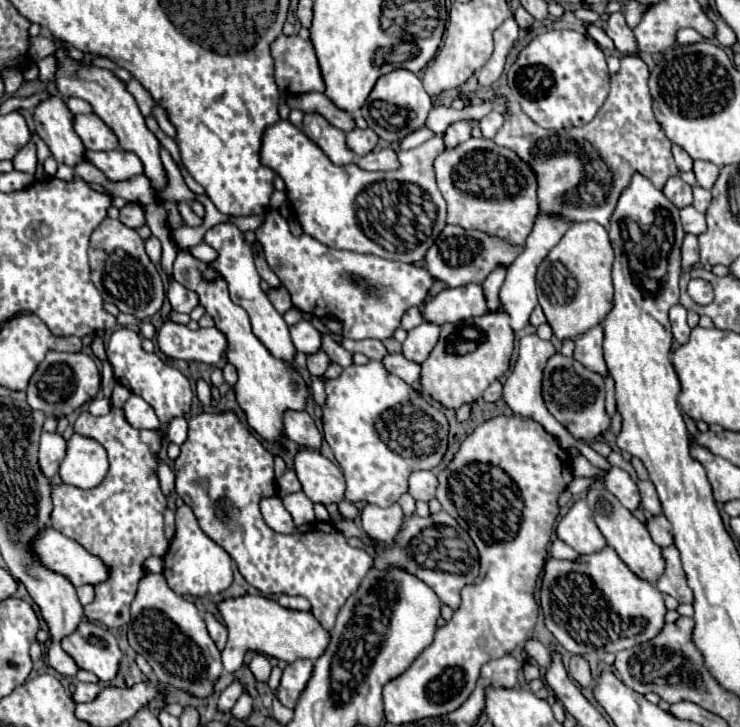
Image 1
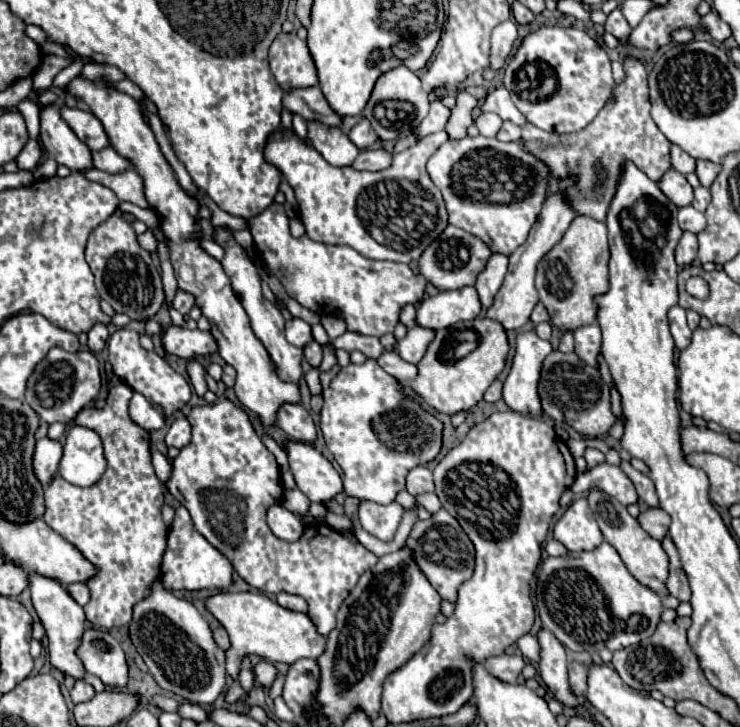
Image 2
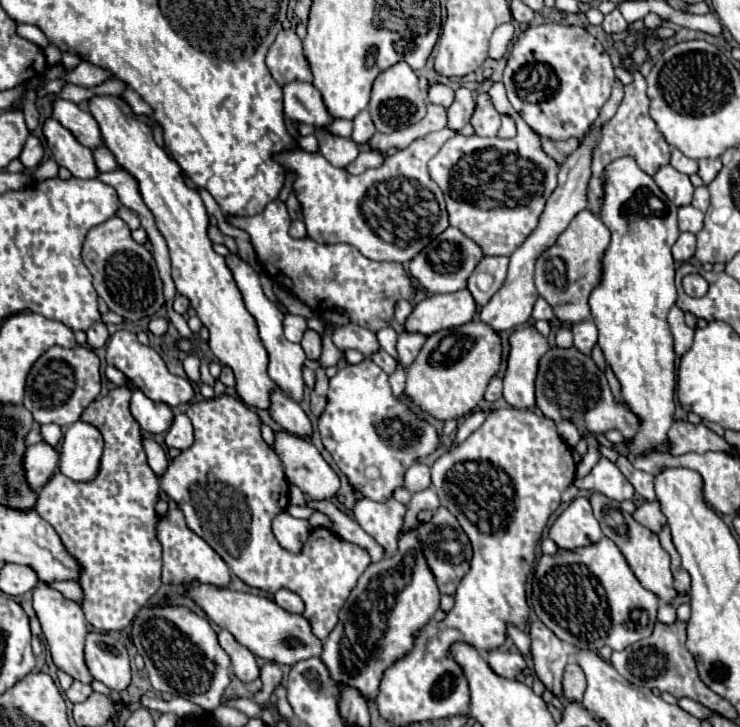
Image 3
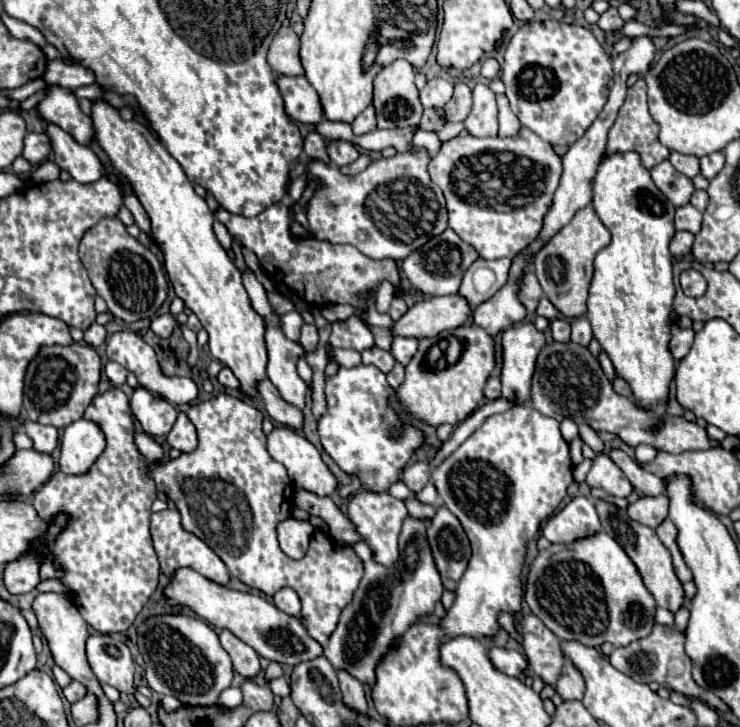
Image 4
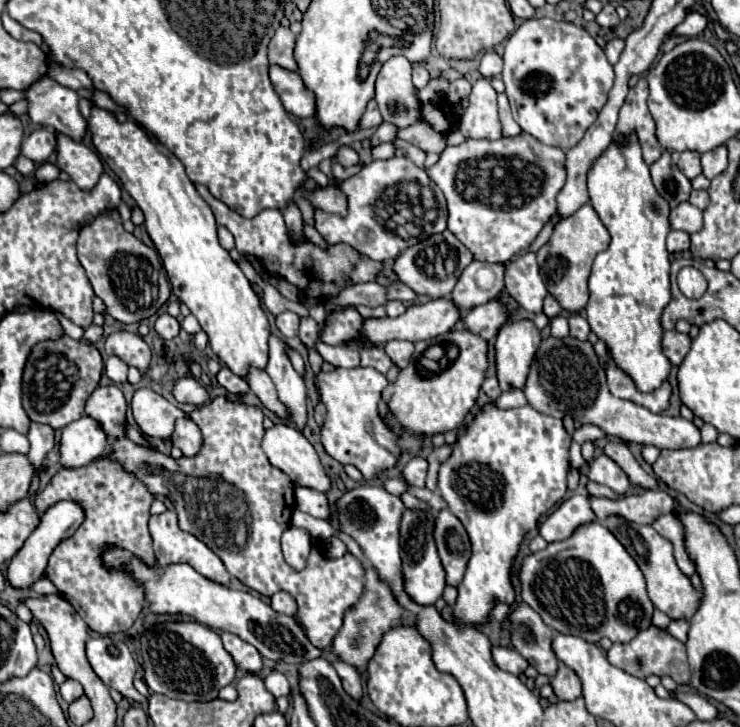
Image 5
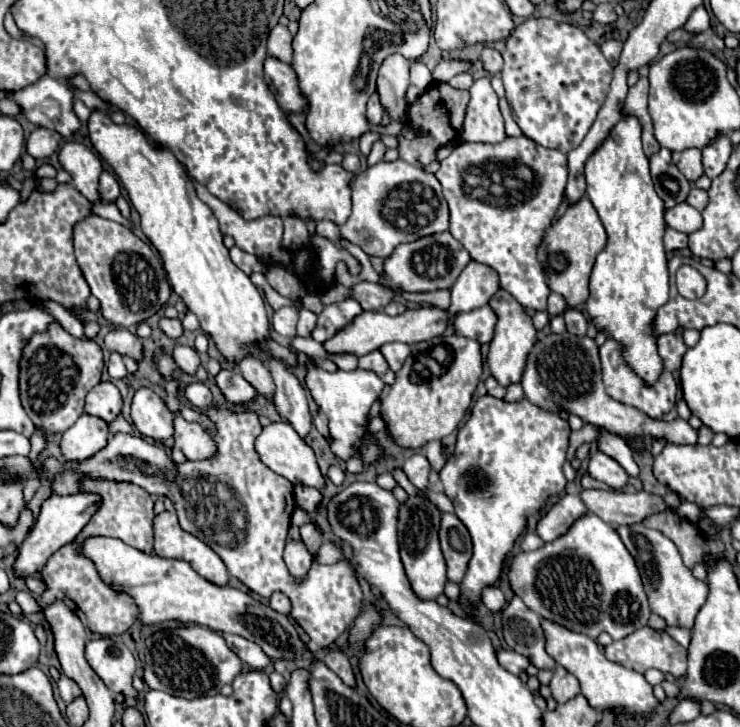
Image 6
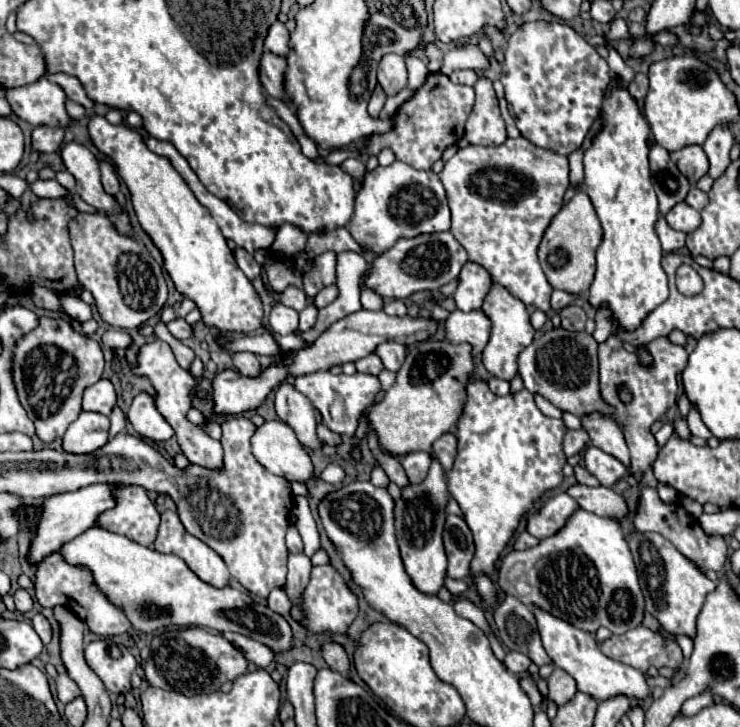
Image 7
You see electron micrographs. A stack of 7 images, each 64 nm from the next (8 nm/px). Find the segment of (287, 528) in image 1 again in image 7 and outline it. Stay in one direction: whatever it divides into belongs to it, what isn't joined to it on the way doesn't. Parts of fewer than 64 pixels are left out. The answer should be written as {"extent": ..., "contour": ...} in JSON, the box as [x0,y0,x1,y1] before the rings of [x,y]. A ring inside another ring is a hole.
{"extent":[288,552,312,602],"contour":[[[304,552],[298,554],[288,554],[288,596],[292,602],[300,602],[302,590],[308,584],[310,578],[310,570],[312,570],[312,562],[308,556],[304,556]]]}

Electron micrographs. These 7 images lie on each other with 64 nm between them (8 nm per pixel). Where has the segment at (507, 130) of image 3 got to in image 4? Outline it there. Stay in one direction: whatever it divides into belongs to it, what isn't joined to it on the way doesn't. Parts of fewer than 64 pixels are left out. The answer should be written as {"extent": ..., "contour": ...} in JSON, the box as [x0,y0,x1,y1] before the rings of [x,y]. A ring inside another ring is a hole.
{"extent":[496,96,520,138],"contour":[[[497,96],[496,100],[498,105],[499,121],[498,136],[500,136],[500,138],[514,136],[514,134],[520,130],[520,122],[518,122],[516,114],[510,110],[509,102],[506,100],[506,96]]]}

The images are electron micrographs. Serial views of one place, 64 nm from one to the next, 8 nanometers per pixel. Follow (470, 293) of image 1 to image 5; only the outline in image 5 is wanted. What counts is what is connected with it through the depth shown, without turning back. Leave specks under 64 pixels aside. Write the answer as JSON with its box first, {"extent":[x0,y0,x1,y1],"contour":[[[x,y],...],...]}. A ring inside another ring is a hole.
{"extent":[364,298,460,344],"contour":[[[436,298],[426,304],[414,304],[410,306],[402,316],[398,318],[368,318],[364,320],[364,334],[370,344],[386,344],[390,340],[430,340],[436,338],[448,330],[454,328],[454,324],[460,320],[460,308],[450,298]]]}

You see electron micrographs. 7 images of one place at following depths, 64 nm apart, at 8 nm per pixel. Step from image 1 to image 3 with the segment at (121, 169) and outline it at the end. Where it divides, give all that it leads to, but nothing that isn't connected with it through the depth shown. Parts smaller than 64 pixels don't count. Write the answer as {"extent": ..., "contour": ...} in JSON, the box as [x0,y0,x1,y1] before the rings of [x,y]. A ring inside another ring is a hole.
{"extent":[94,146,120,170],"contour":[[[100,146],[94,150],[94,160],[96,160],[98,170],[118,170],[120,168],[120,164],[116,164],[116,158],[106,146]]]}

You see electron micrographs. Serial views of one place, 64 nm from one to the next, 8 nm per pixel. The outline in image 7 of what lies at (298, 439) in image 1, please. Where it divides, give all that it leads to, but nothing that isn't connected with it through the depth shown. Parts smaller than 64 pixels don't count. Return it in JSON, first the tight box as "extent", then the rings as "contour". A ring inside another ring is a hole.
{"extent":[232,352,262,378],"contour":[[[251,352],[234,354],[232,360],[234,360],[234,366],[238,368],[238,372],[244,374],[244,376],[252,376],[254,378],[254,376],[260,376],[260,372],[262,372],[262,366],[260,366],[258,358]]]}

